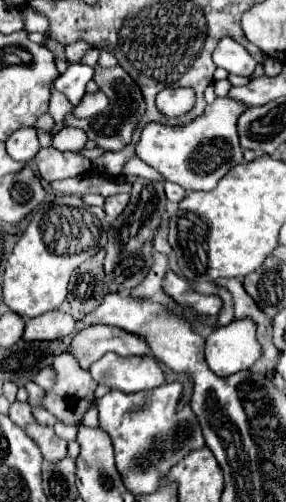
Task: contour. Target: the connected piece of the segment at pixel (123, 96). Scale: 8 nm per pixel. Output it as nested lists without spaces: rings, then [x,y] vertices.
[[[96,64],[94,70],[96,70],[94,82],[96,82],[96,84],[100,86],[100,90],[110,98],[110,106],[108,106],[104,112],[100,112],[100,114],[96,114],[96,116],[92,116],[92,118],[76,118],[72,112],[68,112],[66,118],[64,118],[64,126],[82,128],[82,130],[88,134],[88,138],[90,138],[90,140],[94,138],[94,142],[96,142],[100,148],[104,148],[104,150],[108,150],[108,152],[118,152],[120,148],[124,148],[124,146],[130,142],[132,132],[134,132],[138,120],[144,116],[146,104],[144,104],[144,98],[142,98],[140,88],[136,86],[136,82],[128,76],[128,72],[126,72],[124,68],[120,68],[120,66],[102,68],[100,64]]]

